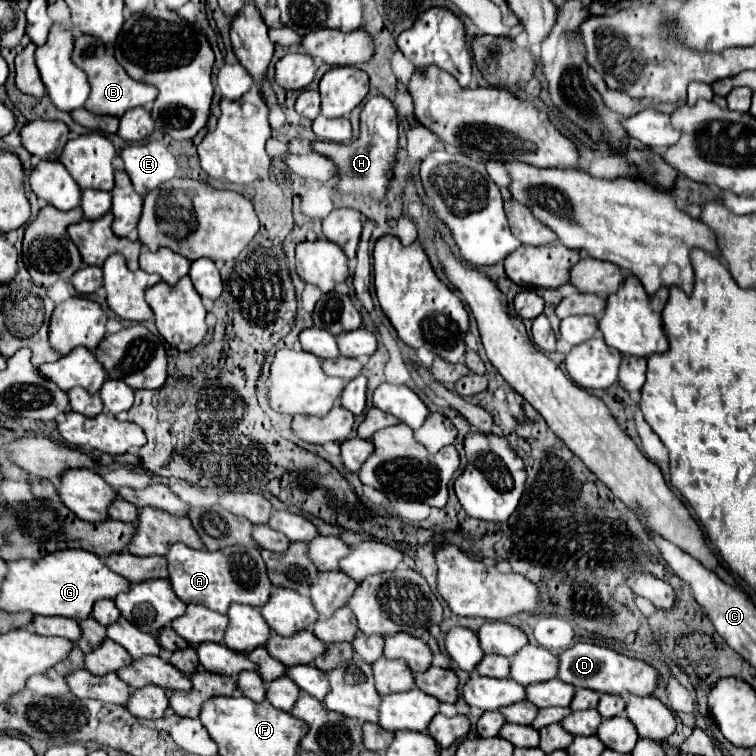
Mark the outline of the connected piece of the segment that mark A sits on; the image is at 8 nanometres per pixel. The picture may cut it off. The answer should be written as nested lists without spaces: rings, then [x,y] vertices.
[[[172,544],[168,554],[166,554],[166,560],[168,560],[168,580],[172,584],[172,590],[186,604],[196,602],[196,604],[202,604],[202,606],[206,606],[214,612],[226,614],[228,606],[234,604],[234,602],[248,604],[248,606],[262,606],[270,598],[272,584],[266,576],[266,566],[264,566],[264,560],[260,556],[260,548],[254,548],[254,546],[228,546],[228,548],[218,550],[218,552],[208,552],[208,550],[204,552],[204,550],[188,548],[184,544]]]

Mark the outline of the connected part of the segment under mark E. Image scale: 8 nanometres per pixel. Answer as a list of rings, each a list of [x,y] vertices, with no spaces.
[[[160,140],[130,144],[120,152],[126,174],[130,176],[134,190],[146,196],[150,190],[172,180],[178,174],[178,164],[168,146]]]

